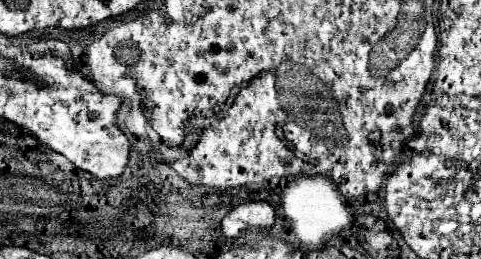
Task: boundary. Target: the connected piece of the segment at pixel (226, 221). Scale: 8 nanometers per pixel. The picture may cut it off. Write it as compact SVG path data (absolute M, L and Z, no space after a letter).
M250 201L244 205L234 207L222 219L222 233L226 237L238 239L242 233L252 229L266 229L274 225L274 207L266 201Z

